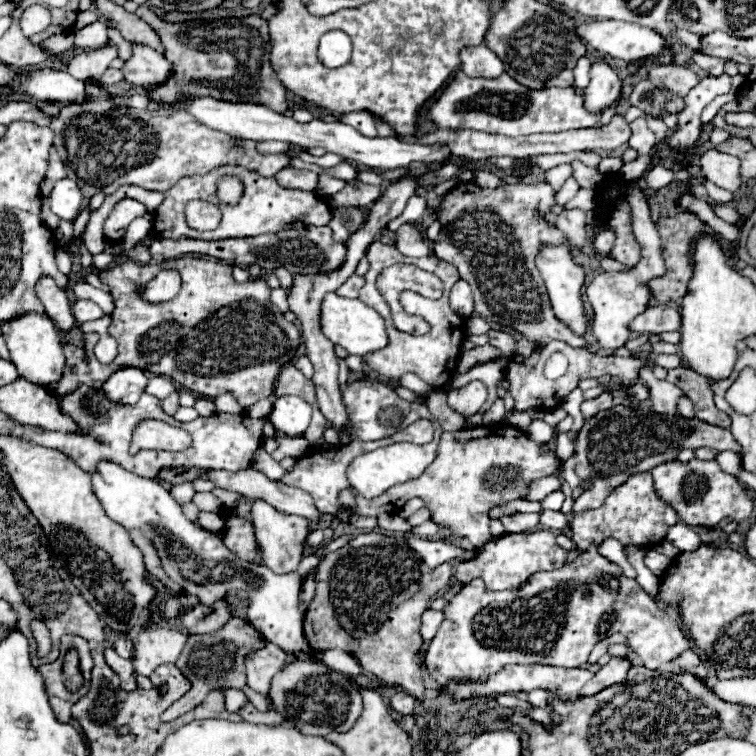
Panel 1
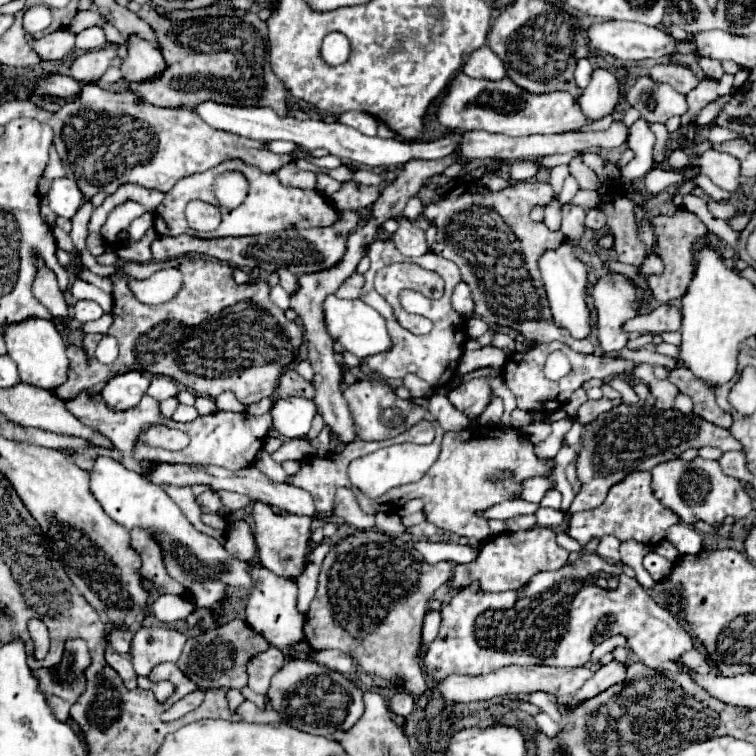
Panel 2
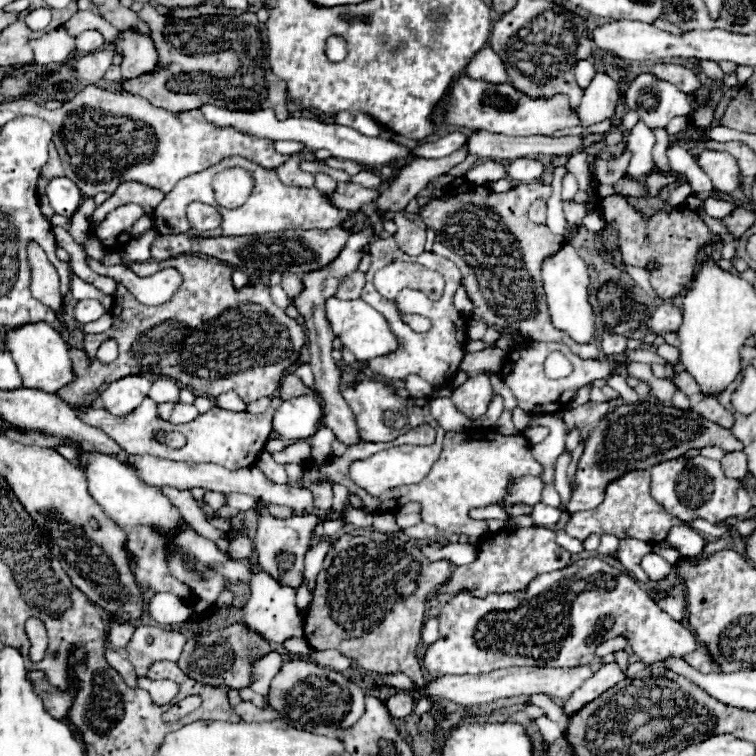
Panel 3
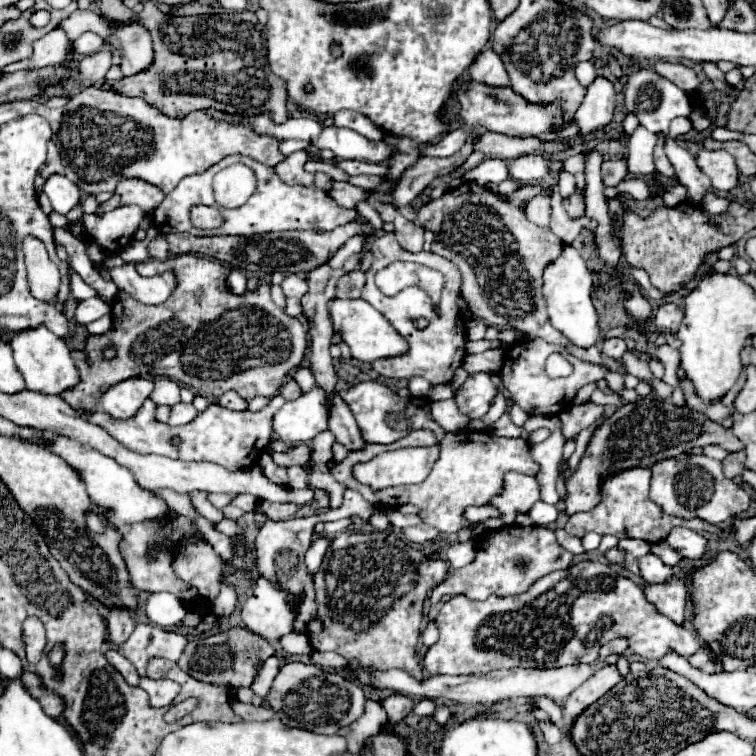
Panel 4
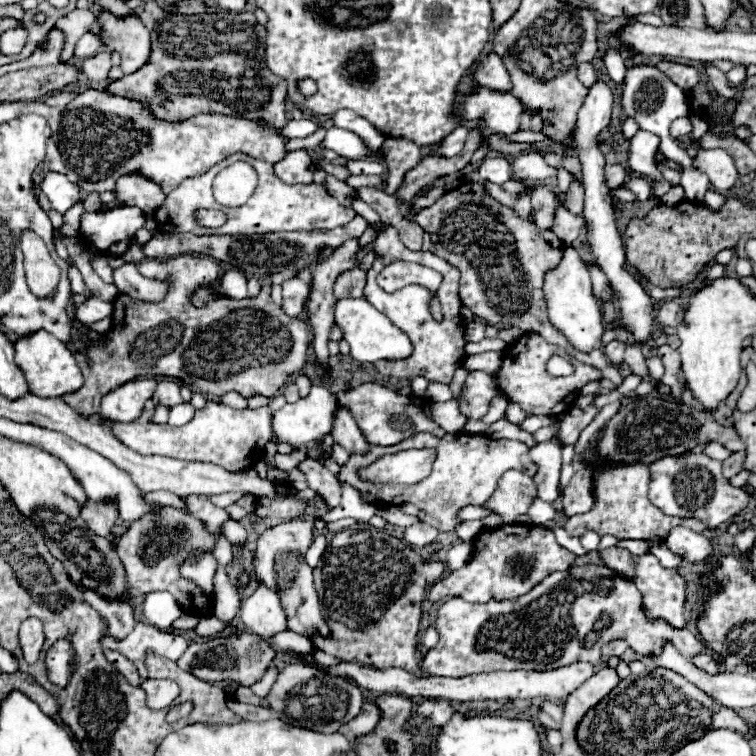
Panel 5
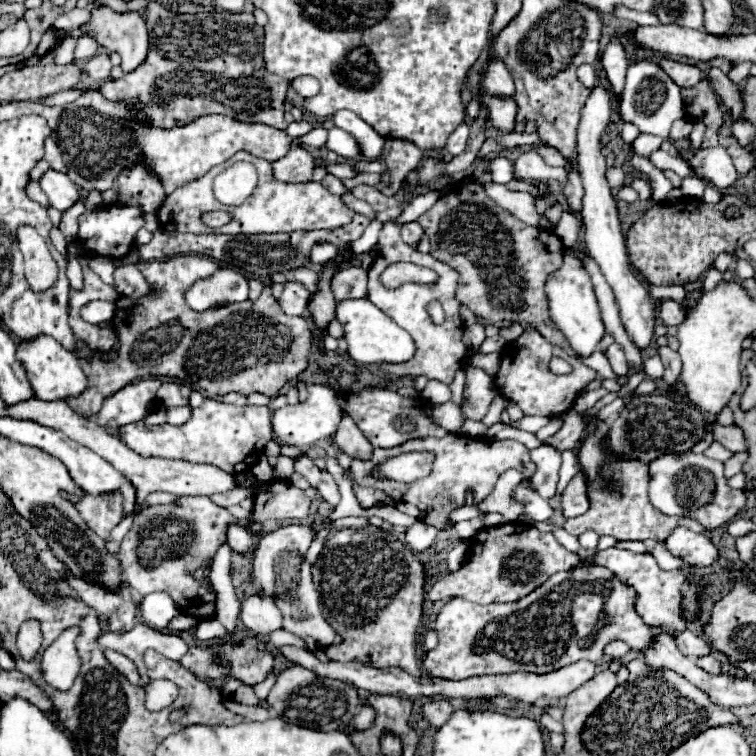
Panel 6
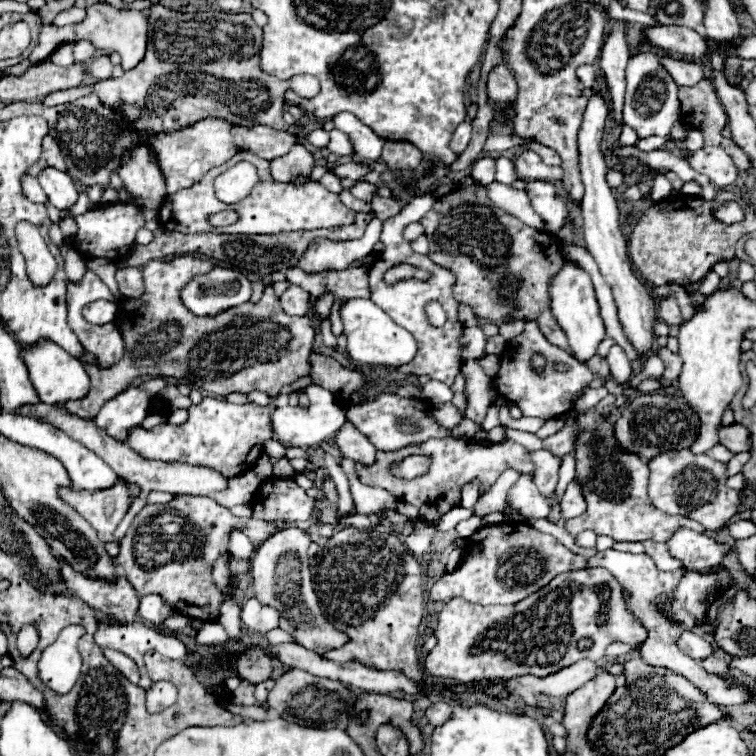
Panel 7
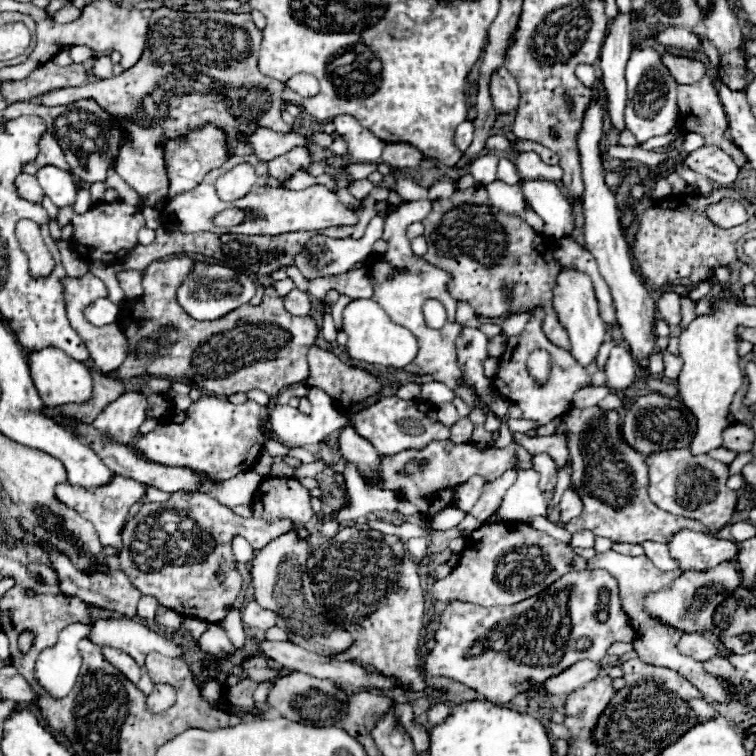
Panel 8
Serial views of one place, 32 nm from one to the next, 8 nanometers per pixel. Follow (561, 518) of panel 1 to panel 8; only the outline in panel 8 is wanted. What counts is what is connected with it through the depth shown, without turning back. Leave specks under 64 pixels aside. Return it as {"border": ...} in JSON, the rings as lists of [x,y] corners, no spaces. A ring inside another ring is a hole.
{"border":[[[518,470],[518,480],[506,492],[498,514],[504,520],[528,522],[534,516],[546,516],[546,510],[548,510],[546,498],[538,488],[538,472]]]}

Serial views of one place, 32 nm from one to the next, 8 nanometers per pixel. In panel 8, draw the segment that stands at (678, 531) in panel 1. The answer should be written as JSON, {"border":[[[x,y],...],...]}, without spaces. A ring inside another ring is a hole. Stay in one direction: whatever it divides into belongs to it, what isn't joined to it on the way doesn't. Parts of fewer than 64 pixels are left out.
{"border":[[[680,530],[668,542],[670,556],[680,562],[680,570],[708,570],[738,554],[736,544],[716,540],[708,534],[694,530]]]}

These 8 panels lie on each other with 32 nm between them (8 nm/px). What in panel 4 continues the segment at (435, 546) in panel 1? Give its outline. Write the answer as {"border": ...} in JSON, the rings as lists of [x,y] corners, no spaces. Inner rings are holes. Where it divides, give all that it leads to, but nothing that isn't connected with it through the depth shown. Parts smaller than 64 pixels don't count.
{"border":[[[472,541],[456,543],[444,550],[448,563],[454,569],[460,568],[472,562],[475,557],[475,545]]]}

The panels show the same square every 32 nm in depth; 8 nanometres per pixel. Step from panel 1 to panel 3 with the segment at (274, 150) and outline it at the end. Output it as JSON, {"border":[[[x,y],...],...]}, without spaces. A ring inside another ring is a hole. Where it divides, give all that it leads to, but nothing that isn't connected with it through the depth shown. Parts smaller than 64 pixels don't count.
{"border":[[[274,142],[274,150],[278,152],[278,154],[296,154],[296,152],[300,152],[304,146],[300,144],[300,142]]]}

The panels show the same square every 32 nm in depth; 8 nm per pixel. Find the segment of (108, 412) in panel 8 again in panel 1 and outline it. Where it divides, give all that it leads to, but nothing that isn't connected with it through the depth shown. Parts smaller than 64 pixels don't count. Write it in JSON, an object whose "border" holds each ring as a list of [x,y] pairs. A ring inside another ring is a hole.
{"border":[[[128,366],[110,374],[110,378],[104,382],[104,390],[110,400],[122,402],[122,404],[136,404],[140,394],[146,388],[146,382],[148,378],[140,368]]]}

